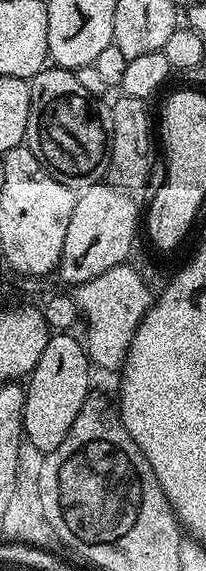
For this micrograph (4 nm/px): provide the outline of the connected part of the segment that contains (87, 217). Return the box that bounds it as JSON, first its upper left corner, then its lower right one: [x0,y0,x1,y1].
[57,181,141,285]

